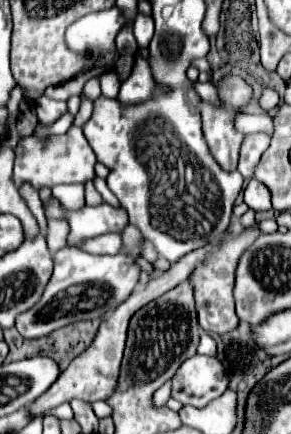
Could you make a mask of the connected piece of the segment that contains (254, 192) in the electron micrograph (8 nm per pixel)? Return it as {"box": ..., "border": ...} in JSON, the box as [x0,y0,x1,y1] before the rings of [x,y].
{"box":[245,177,271,211],"border":[[[255,177],[247,183],[247,187],[245,187],[245,203],[251,207],[251,209],[255,209],[255,211],[269,211],[271,209],[271,193],[269,193],[269,189],[261,183],[261,181],[257,181]]]}

